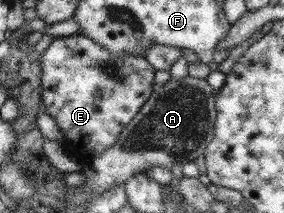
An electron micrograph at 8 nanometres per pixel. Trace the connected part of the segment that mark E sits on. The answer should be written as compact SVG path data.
M85 36L54 37L39 56L41 66L41 97L45 113L64 134L63 147L74 154L82 166L117 139L118 133L132 120L154 87L155 68L140 56L112 56L105 48Z

